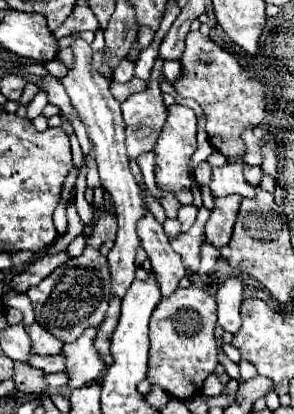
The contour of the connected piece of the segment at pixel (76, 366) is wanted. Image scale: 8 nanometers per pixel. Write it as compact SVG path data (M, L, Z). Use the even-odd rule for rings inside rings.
M91 326L85 330L75 342L63 346L63 354L67 358L69 372L69 388L81 388L101 376L105 370L105 362L93 346L93 338L97 336L97 328Z

